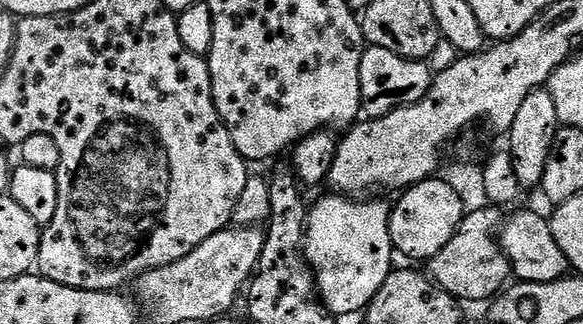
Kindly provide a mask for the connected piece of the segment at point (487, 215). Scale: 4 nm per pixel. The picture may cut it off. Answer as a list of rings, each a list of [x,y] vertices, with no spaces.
[[[487,208],[491,209],[475,209],[472,213],[470,210],[457,227],[453,239],[449,239],[449,243],[445,243],[445,247],[441,247],[441,251],[437,251],[437,255],[429,262],[431,280],[463,303],[490,302],[512,276],[511,265],[503,254],[497,236],[505,220],[504,214],[499,214],[502,212],[498,208]]]

